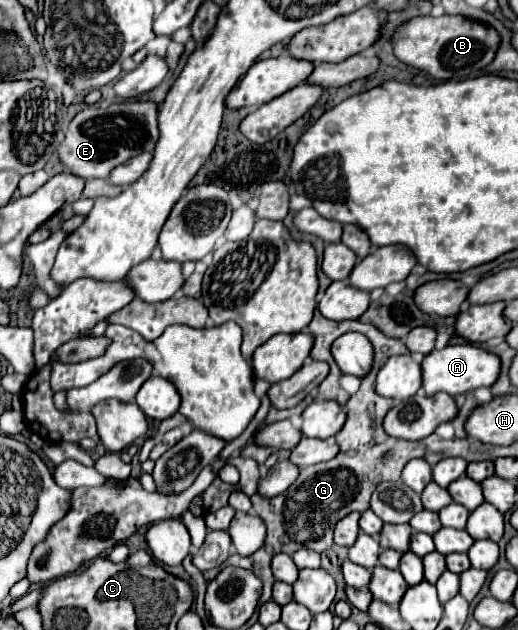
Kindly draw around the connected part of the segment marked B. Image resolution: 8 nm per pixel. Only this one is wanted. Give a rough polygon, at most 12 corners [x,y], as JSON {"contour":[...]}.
{"contour":[[416,16],[390,38],[436,80],[482,74],[500,38],[464,16]]}

